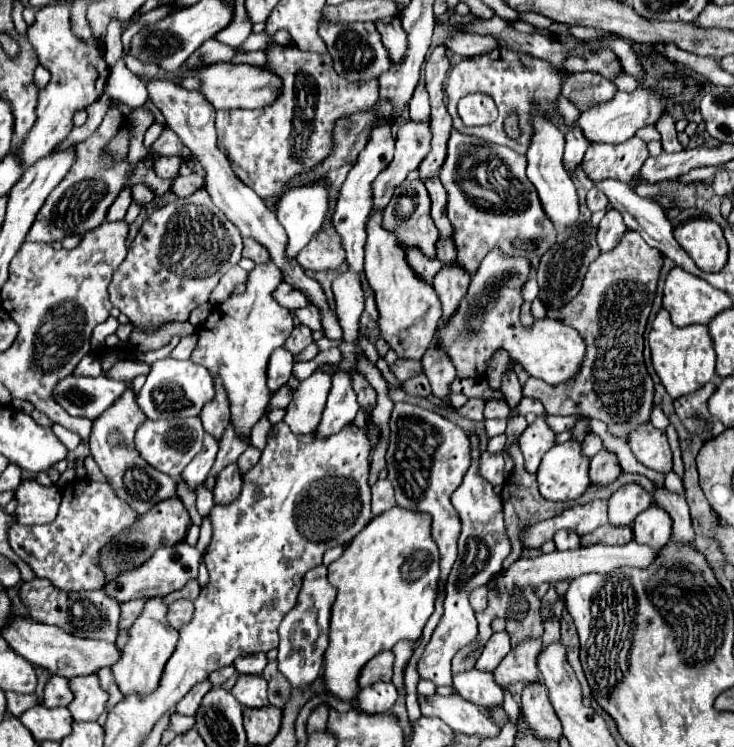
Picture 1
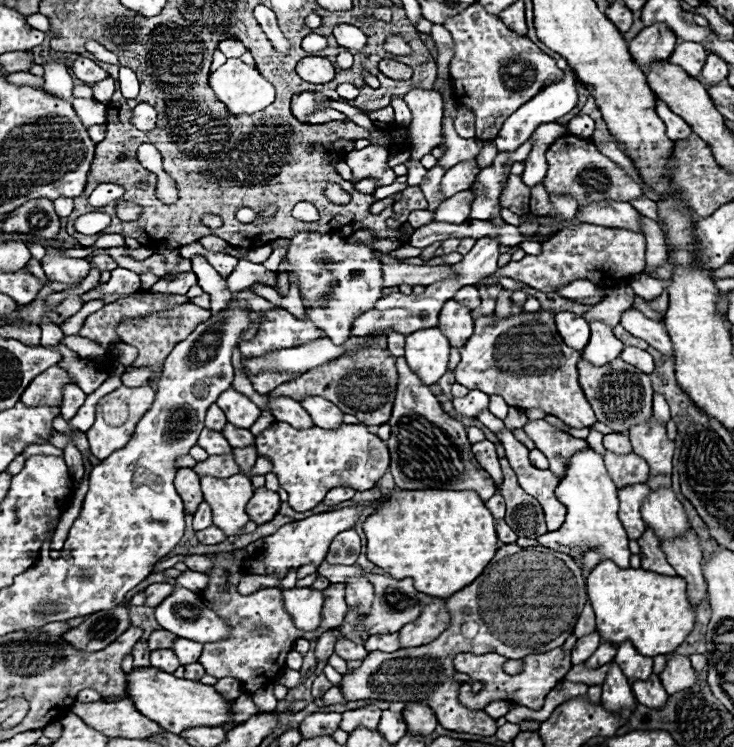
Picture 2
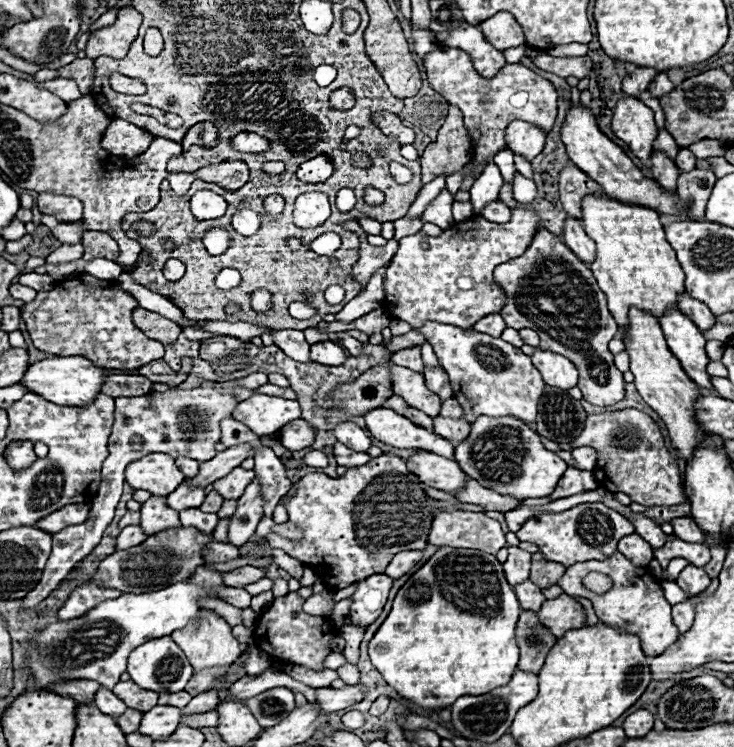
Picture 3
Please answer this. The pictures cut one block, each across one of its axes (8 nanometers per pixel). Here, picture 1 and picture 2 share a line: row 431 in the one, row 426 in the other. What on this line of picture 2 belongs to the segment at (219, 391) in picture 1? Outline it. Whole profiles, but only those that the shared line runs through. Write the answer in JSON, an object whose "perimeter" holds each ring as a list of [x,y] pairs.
{"perimeter":[[[212,404],[210,408],[208,408],[208,412],[206,412],[206,420],[204,420],[204,426],[206,428],[210,428],[210,430],[216,430],[216,432],[222,432],[222,428],[226,426],[226,416],[224,416],[224,412],[216,406],[216,404]]]}

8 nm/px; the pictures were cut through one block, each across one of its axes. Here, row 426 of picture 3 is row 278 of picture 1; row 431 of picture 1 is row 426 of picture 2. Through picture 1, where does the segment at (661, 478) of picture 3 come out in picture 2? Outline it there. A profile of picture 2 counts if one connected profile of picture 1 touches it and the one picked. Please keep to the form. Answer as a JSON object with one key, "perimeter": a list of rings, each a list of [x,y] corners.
{"perimeter":[[[616,358],[610,362],[606,368],[594,368],[592,364],[586,364],[584,360],[578,362],[578,372],[580,372],[580,386],[598,418],[598,422],[604,422],[610,426],[614,432],[624,434],[632,426],[648,422],[652,416],[652,386],[650,386],[650,376],[640,372],[638,368],[626,364],[624,360]]]}

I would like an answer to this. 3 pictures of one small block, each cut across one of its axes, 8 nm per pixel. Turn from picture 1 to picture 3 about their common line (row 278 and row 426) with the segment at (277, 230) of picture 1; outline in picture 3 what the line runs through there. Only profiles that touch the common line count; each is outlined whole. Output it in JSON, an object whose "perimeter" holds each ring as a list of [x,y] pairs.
{"perimeter":[[[302,418],[286,424],[280,430],[280,436],[282,436],[282,446],[292,450],[292,452],[294,450],[304,450],[304,448],[312,446],[314,440],[316,440],[316,432],[314,432],[312,424],[302,420]]]}

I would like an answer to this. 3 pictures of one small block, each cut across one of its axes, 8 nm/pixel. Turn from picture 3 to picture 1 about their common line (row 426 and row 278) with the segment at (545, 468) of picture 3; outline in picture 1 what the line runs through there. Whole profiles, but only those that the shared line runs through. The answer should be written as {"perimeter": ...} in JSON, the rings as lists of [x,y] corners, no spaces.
{"perimeter":[[[498,248],[486,254],[478,272],[472,276],[462,304],[458,304],[458,312],[436,330],[438,348],[450,356],[460,378],[484,378],[490,358],[500,348],[508,352],[512,364],[520,364],[532,378],[548,384],[560,384],[576,376],[586,346],[574,328],[550,318],[536,320],[532,326],[520,322],[520,308],[524,304],[522,286],[532,272],[534,268],[530,268],[526,256],[502,256]]]}

